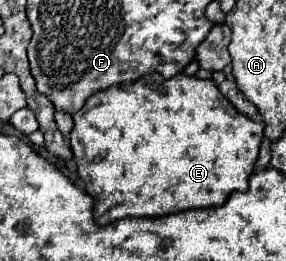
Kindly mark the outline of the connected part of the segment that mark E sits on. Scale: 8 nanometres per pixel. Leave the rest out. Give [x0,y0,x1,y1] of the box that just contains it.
[69,74,265,226]

